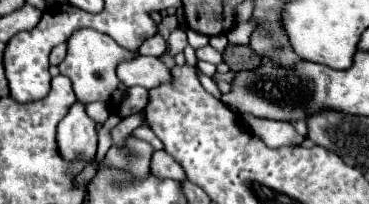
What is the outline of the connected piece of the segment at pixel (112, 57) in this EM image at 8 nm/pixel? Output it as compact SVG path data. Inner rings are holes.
M78 29L66 43L68 43L68 53L66 53L66 59L58 65L58 69L60 69L60 75L72 81L76 99L82 103L104 101L106 105L110 105L110 109L116 109L120 105L120 99L126 87L118 81L114 67L122 59L132 59L136 53L122 49L112 37L98 33L94 29Z

